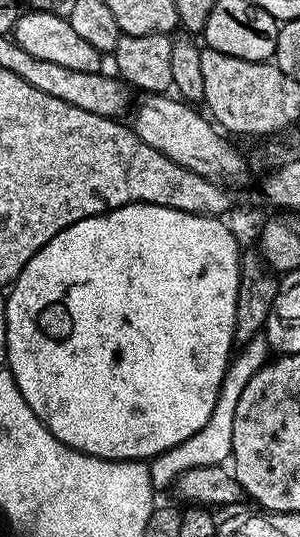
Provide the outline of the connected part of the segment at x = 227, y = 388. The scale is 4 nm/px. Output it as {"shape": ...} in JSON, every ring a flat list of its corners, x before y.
{"shape":[[260,334,254,337,249,344,240,347,238,354,231,360,227,372,222,380,222,388,219,390,217,404,205,428,201,428,188,440,182,441,176,448,167,449,150,461,151,485,156,491,167,491,174,485,178,475,183,475,189,468,211,467,226,463,231,458,233,444,233,421,237,412,237,403,241,400,241,394,245,385,266,366,271,358,271,349,266,335]]}

